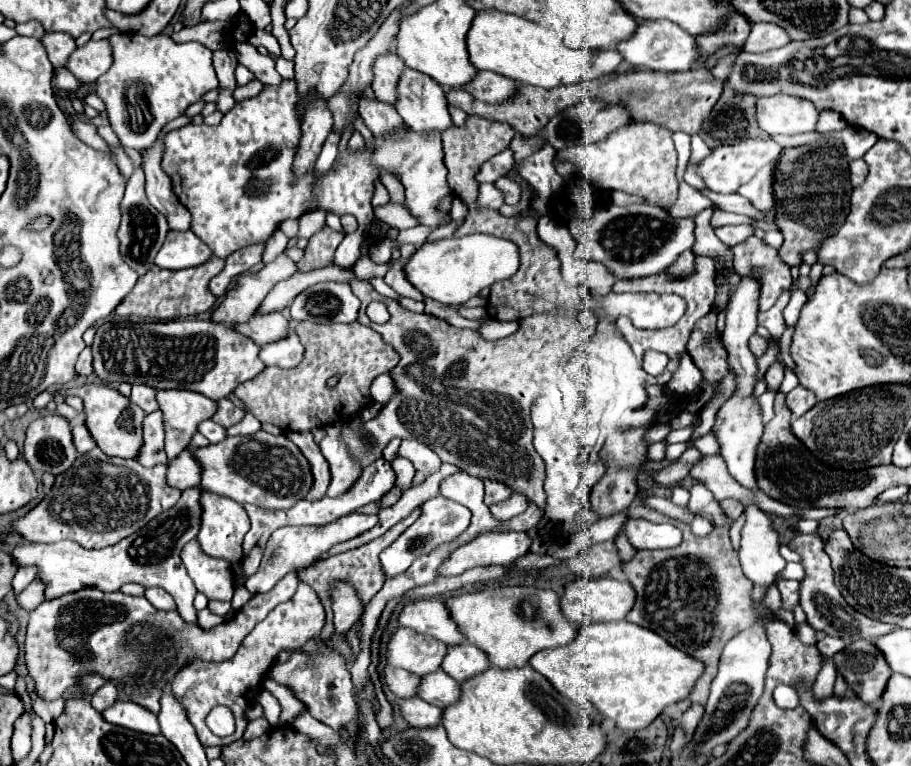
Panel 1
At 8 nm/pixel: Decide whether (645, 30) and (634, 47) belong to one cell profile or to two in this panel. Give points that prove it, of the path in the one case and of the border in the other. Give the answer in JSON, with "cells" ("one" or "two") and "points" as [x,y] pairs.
{"cells":"one","points":[[644,40]]}

